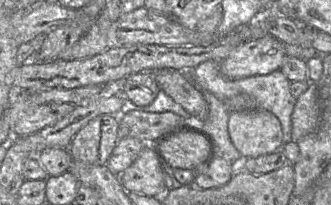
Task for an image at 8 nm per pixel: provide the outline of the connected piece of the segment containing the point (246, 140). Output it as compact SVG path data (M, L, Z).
M265 109L230 112L228 132L233 145L245 158L270 154L284 145L279 119Z

